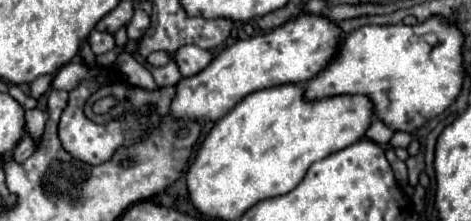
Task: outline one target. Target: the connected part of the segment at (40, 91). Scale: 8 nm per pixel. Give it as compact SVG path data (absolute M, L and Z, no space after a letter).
M41 76L41 78L31 82L31 94L33 94L33 98L43 96L49 88L51 88L51 76Z

